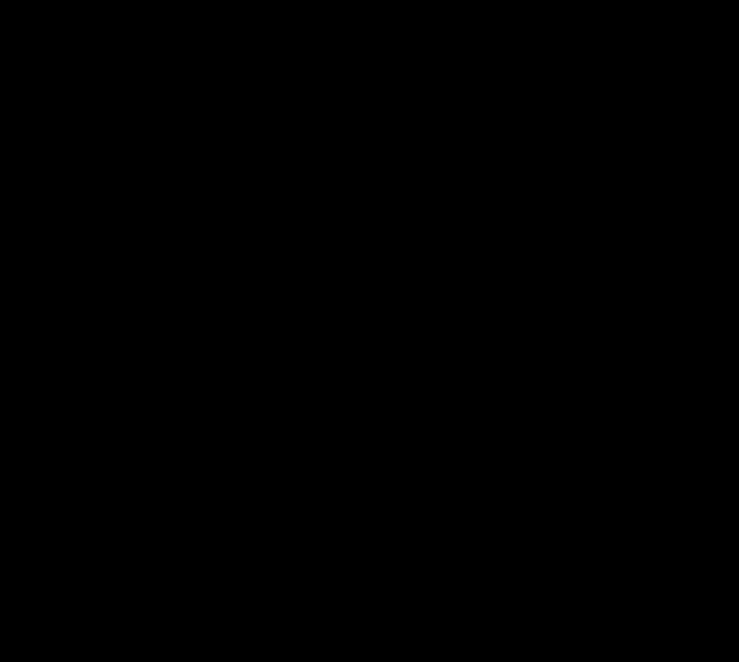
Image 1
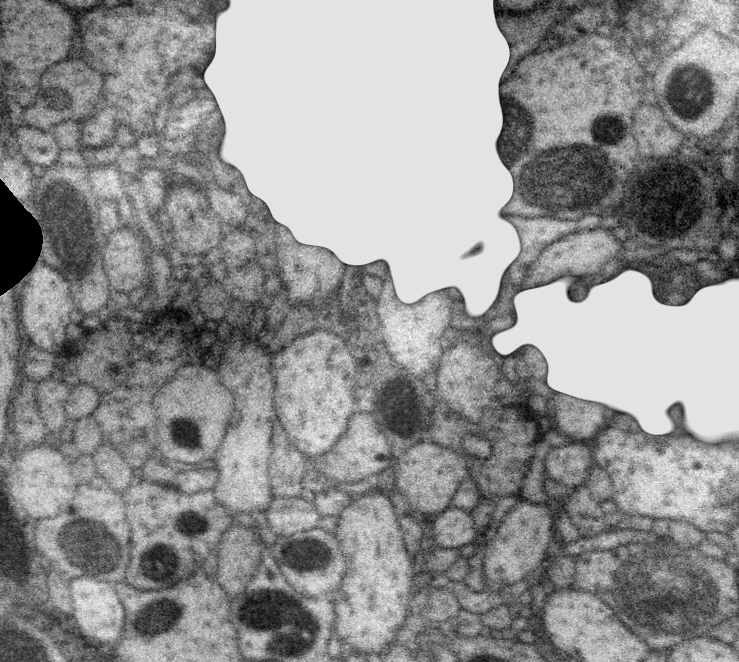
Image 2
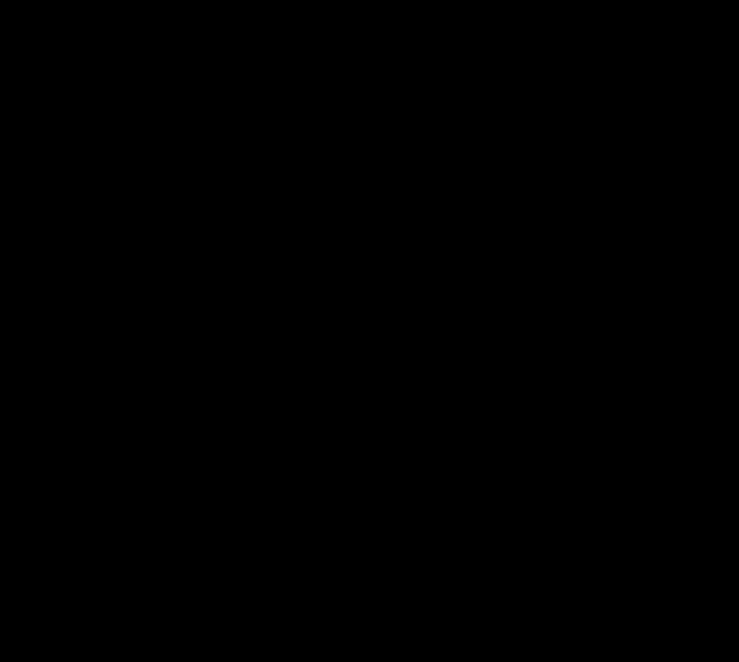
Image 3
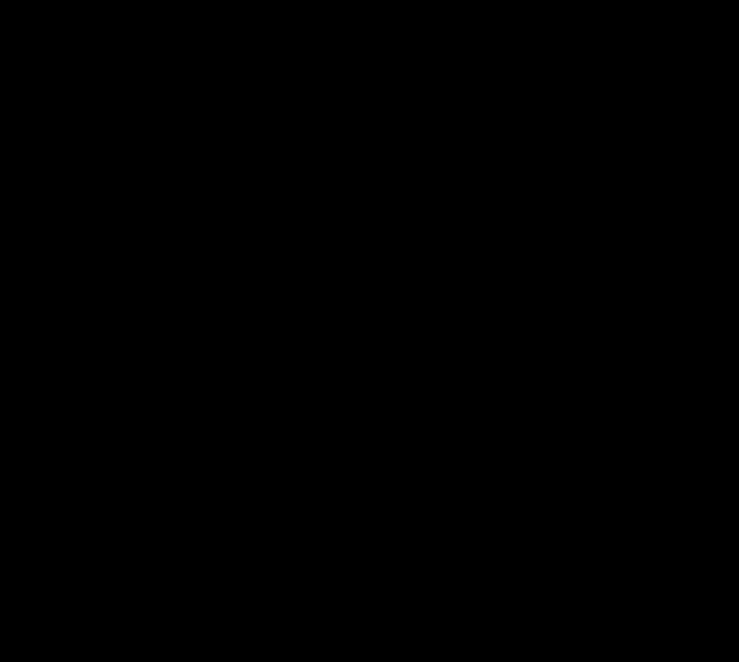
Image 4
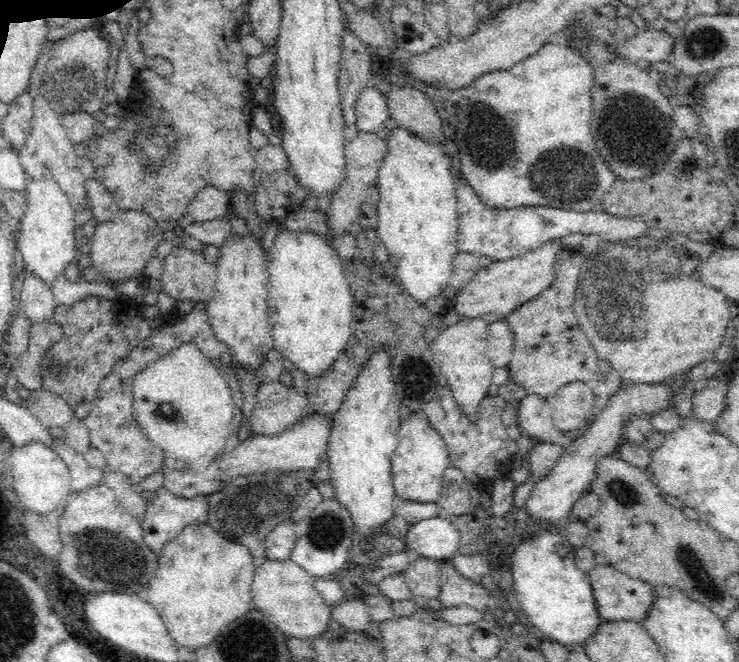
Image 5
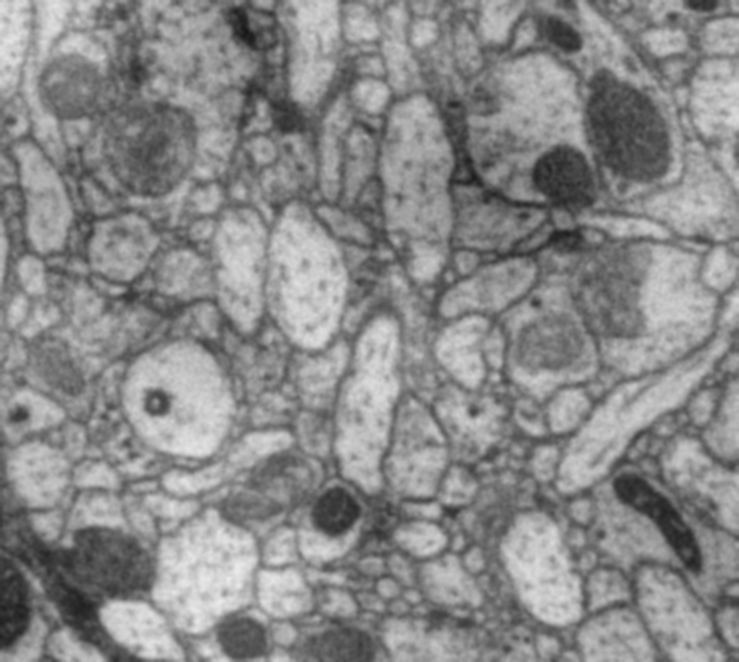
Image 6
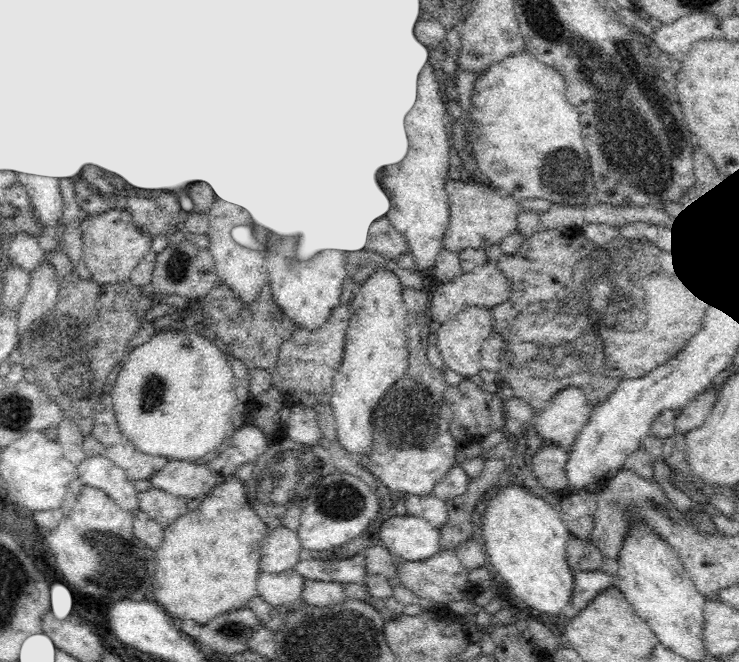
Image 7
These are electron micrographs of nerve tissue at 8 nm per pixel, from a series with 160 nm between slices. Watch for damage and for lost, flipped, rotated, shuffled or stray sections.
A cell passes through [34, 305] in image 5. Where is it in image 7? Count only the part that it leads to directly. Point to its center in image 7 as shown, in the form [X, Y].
[25, 253]

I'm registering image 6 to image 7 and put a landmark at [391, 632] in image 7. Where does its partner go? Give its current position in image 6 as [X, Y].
[391, 632]

